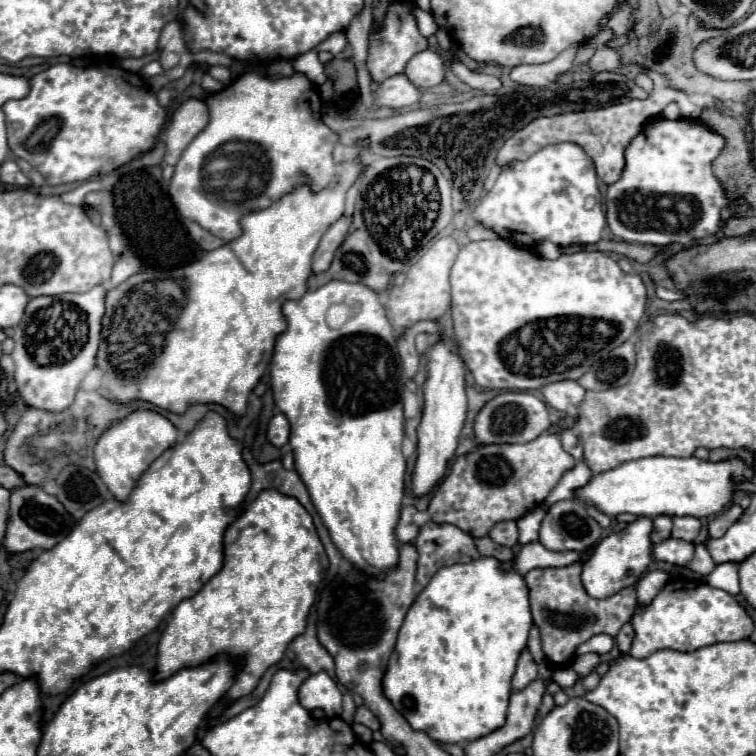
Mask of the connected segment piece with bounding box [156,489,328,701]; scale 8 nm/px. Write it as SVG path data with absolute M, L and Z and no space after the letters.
M274 489L262 491L228 527L224 537L224 567L194 597L184 599L172 611L172 617L158 645L156 677L170 677L182 667L198 665L220 655L242 655L246 665L240 669L226 697L228 701L234 701L252 693L264 671L280 663L288 643L306 629L308 611L316 599L316 587L322 581L324 567L328 567L328 557L320 543L312 515L302 507L302 503L298 503L298 499L290 495L282 495Z

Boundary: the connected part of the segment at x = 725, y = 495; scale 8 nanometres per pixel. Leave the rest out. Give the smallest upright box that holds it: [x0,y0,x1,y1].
[574,457,752,517]

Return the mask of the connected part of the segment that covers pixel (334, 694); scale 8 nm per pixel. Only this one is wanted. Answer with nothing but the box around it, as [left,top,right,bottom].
[300,671,342,717]

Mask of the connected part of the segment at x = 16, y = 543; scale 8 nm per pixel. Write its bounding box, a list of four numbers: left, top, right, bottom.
[4,485,76,553]

